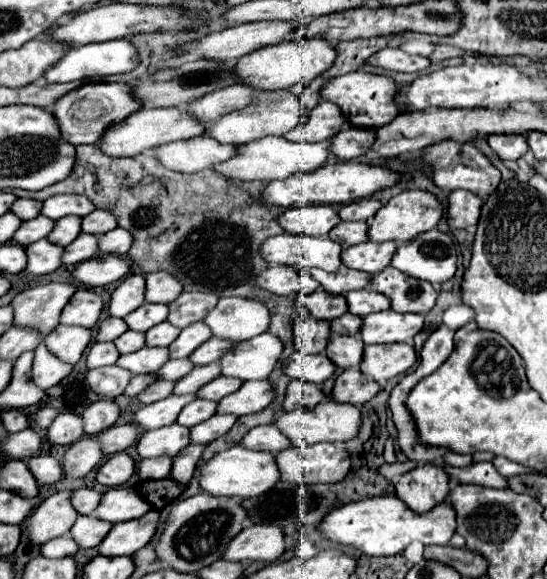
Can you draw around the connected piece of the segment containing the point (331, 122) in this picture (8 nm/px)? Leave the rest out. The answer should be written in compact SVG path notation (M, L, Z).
M323 101L315 109L309 111L307 123L303 123L287 133L287 139L291 139L291 141L301 139L301 141L311 141L311 143L329 141L341 131L345 121L347 119L343 117L343 113L339 113L339 107L335 103Z

